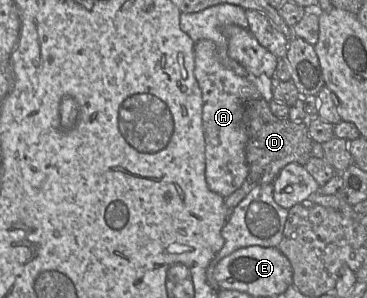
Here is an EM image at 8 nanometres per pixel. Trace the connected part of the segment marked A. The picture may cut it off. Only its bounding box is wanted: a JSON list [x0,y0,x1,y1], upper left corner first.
[194,39,261,199]

